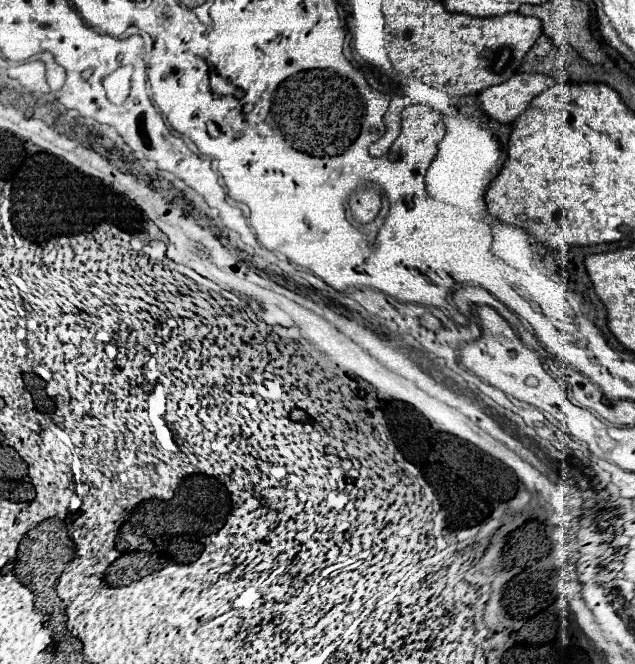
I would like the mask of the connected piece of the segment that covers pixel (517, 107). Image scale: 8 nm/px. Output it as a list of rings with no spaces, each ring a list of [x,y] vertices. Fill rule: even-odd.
[[[514,74],[508,82],[486,88],[478,94],[482,108],[498,122],[512,124],[532,102],[534,96],[558,84],[558,80],[542,74]]]

